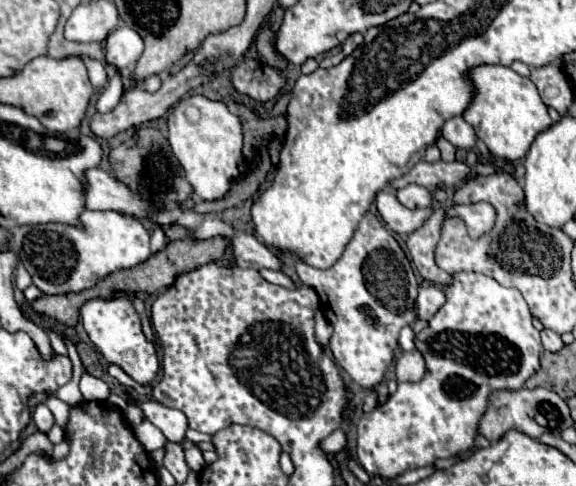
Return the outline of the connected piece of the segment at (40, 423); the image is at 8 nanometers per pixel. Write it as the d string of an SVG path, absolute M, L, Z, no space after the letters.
M40 403L40 405L34 409L32 419L34 419L38 431L42 431L42 433L48 433L48 429L54 425L54 417L52 417L50 409L48 409L44 403Z

